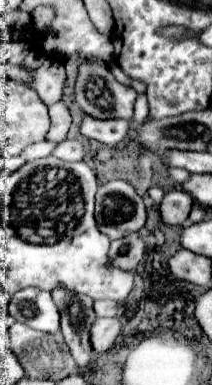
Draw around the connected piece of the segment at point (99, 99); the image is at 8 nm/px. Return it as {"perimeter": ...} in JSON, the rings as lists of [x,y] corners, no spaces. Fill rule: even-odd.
{"perimeter":[[[84,61],[78,65],[74,97],[80,109],[92,117],[118,117],[132,121],[136,91],[116,81],[108,67]]]}

